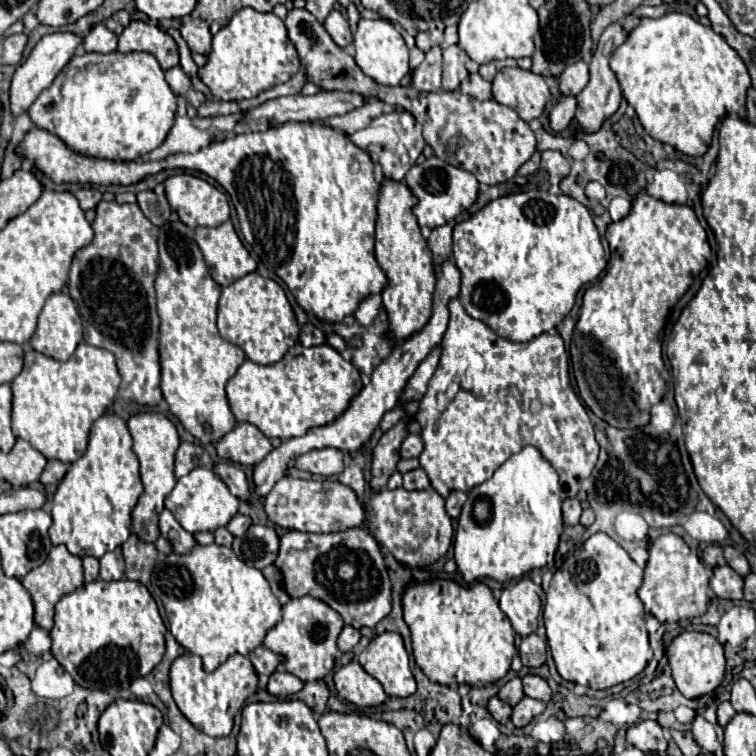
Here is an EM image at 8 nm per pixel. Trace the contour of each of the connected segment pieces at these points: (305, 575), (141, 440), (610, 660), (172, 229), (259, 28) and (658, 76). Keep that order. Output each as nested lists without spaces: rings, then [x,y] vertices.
[[[349,528],[335,534],[285,532],[281,538],[275,566],[283,574],[283,586],[291,598],[315,596],[335,608],[345,624],[353,628],[375,628],[391,612],[391,582],[387,566],[375,538],[361,530]]]
[[[161,412],[135,414],[129,418],[127,426],[129,426],[129,432],[133,436],[133,450],[139,458],[139,464],[141,464],[141,480],[143,480],[143,488],[145,488],[143,494],[139,496],[135,510],[133,510],[133,530],[143,542],[155,542],[159,538],[157,520],[165,508],[163,500],[175,486],[173,460],[175,460],[175,452],[181,444],[181,438],[179,438],[175,424]]]
[[[603,532],[593,534],[563,562],[563,566],[553,574],[543,607],[547,642],[561,678],[599,690],[627,682],[647,666],[653,658],[653,650],[645,628],[643,602],[637,596],[641,582],[643,568],[639,568],[629,554]]]
[[[179,220],[159,226],[159,272],[155,290],[161,318],[159,358],[163,398],[187,432],[203,444],[215,442],[237,424],[227,404],[225,384],[243,364],[245,352],[221,338],[215,324],[221,288],[209,276],[205,258],[195,242],[195,232]]]
[[[243,8],[227,22],[227,26],[223,26],[213,36],[211,50],[207,52],[207,64],[199,68],[199,80],[219,100],[241,100],[241,98],[253,98],[261,90],[287,82],[299,70],[299,66],[301,66],[299,54],[287,36],[287,28],[285,28],[283,20],[279,16],[275,16],[273,12],[257,12],[253,8]]]
[[[667,12],[661,18],[641,18],[639,26],[633,28],[629,38],[613,52],[609,66],[619,80],[625,100],[635,108],[645,132],[687,156],[703,156],[707,152],[713,130],[725,114],[745,114],[745,94],[751,86],[747,66],[723,36],[685,12]]]

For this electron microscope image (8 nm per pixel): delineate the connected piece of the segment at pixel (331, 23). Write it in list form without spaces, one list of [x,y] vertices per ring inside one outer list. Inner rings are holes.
[[[333,10],[333,12],[325,18],[323,26],[325,26],[327,34],[333,38],[333,42],[339,44],[341,48],[345,48],[347,44],[353,42],[353,34],[351,34],[351,30],[349,30],[349,22],[347,22],[347,18],[345,18],[339,10]]]

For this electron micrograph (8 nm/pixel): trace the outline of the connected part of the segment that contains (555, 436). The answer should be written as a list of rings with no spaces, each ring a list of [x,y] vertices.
[[[455,298],[451,300],[449,304],[449,312],[451,312],[451,320],[449,320],[449,328],[443,336],[443,352],[441,352],[441,360],[439,360],[439,366],[433,374],[433,378],[429,380],[429,390],[425,392],[425,396],[421,398],[421,404],[419,404],[419,412],[417,412],[417,422],[423,426],[421,430],[421,438],[425,442],[425,450],[423,454],[419,456],[419,462],[421,462],[421,468],[427,472],[429,480],[431,480],[431,486],[443,496],[447,498],[451,494],[451,490],[463,490],[463,492],[469,492],[473,486],[489,480],[493,476],[493,472],[515,452],[519,452],[523,446],[531,444],[535,448],[539,448],[543,452],[543,456],[547,456],[547,460],[553,464],[553,468],[557,470],[559,474],[559,482],[561,482],[561,490],[563,490],[563,498],[575,498],[579,488],[581,488],[581,482],[587,480],[597,464],[597,456],[599,456],[599,444],[595,440],[595,434],[593,434],[593,424],[589,420],[589,414],[585,410],[585,406],[581,404],[579,396],[575,394],[573,386],[571,386],[571,378],[569,378],[569,358],[567,358],[567,352],[565,352],[565,344],[563,344],[563,338],[559,334],[541,334],[537,336],[535,340],[531,342],[511,342],[511,340],[505,340],[505,338],[499,338],[495,332],[491,332],[491,328],[487,328],[487,324],[483,324],[481,320],[475,320],[471,318],[461,302]]]

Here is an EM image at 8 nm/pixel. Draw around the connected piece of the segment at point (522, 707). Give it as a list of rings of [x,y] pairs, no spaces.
[[[525,696],[521,702],[517,702],[513,706],[513,714],[511,714],[511,722],[515,728],[523,728],[527,726],[535,716],[539,716],[545,710],[545,704],[541,700],[529,698]]]

